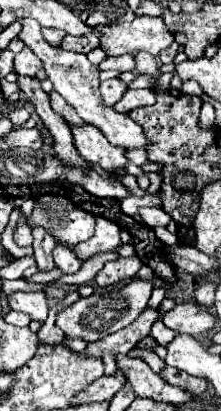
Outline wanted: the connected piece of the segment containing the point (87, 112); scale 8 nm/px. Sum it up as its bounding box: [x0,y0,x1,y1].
[18,19,150,149]

